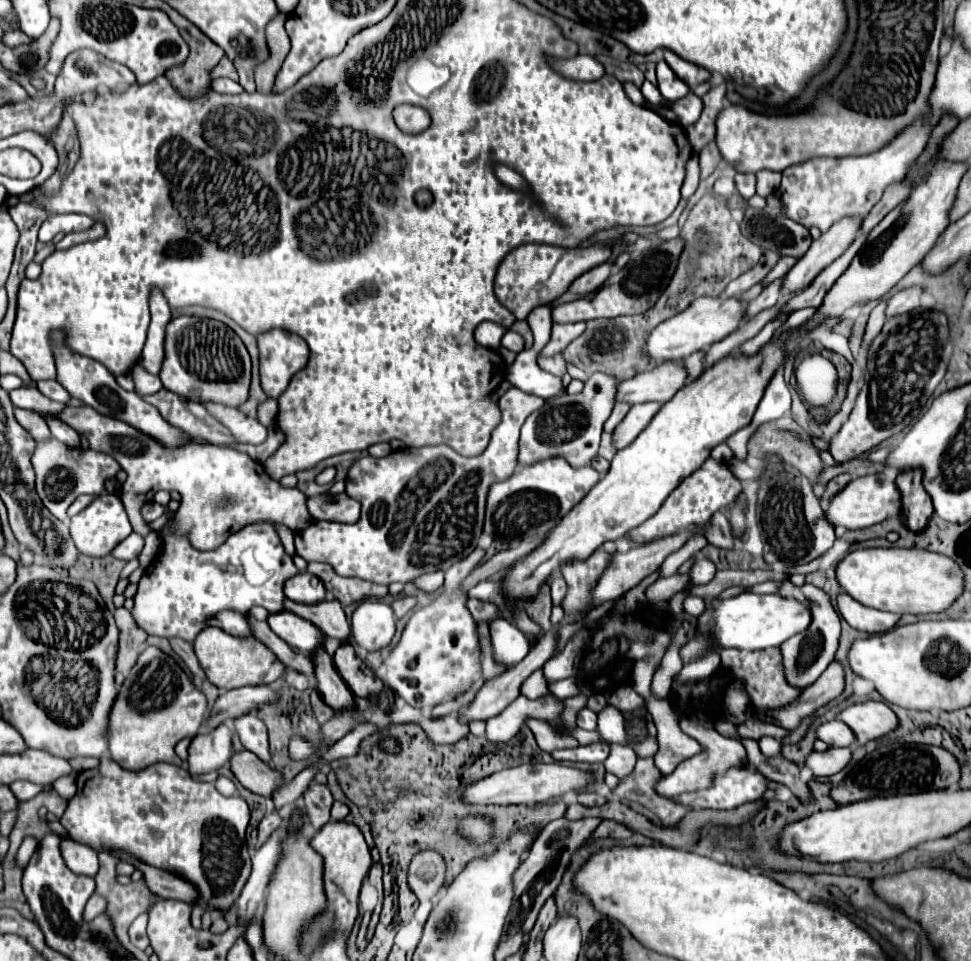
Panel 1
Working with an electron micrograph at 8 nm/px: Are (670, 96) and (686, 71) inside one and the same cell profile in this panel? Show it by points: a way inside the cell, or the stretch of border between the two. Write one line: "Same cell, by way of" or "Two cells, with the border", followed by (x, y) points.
Two cells, with the border (663, 59), (665, 59), (665, 62), (669, 65), (669, 68), (671, 68), (671, 70), (673, 70), (673, 72), (691, 88)

